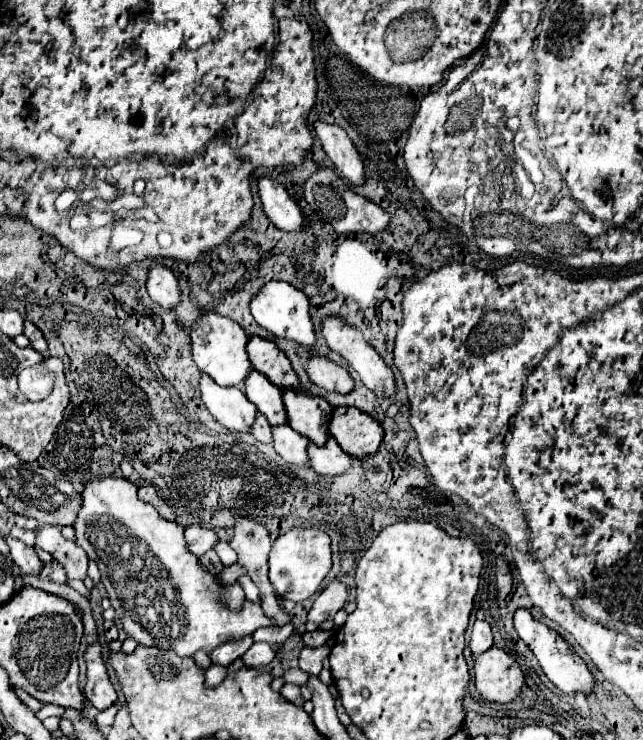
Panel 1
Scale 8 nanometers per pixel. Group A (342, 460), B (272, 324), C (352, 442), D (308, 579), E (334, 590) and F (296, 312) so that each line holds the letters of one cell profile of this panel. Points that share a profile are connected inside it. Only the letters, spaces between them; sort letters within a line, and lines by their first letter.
A
B F
C
D
E

